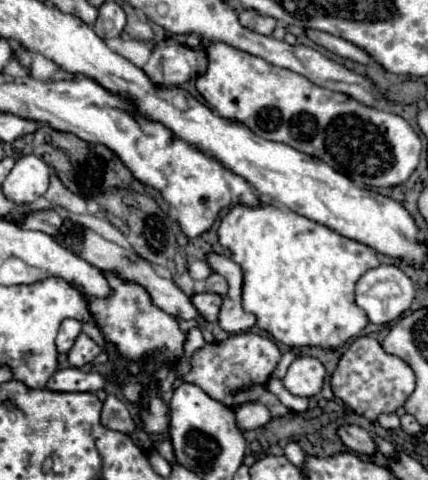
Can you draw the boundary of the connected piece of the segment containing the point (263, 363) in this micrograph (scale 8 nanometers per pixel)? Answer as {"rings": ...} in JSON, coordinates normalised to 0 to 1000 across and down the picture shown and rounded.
{"rings":[[[591,692],[544,696],[530,708],[479,717],[474,725],[456,729],[446,746],[446,771],[428,779],[423,792],[465,804],[479,821],[488,821],[498,833],[516,838],[521,846],[540,854],[568,842],[600,838],[629,850],[638,875],[652,875],[652,871],[671,871],[685,863],[685,854],[666,850],[652,838],[652,829],[624,813],[624,792],[633,775],[647,767],[652,750],[657,750],[657,733],[638,708],[591,696]]]}

